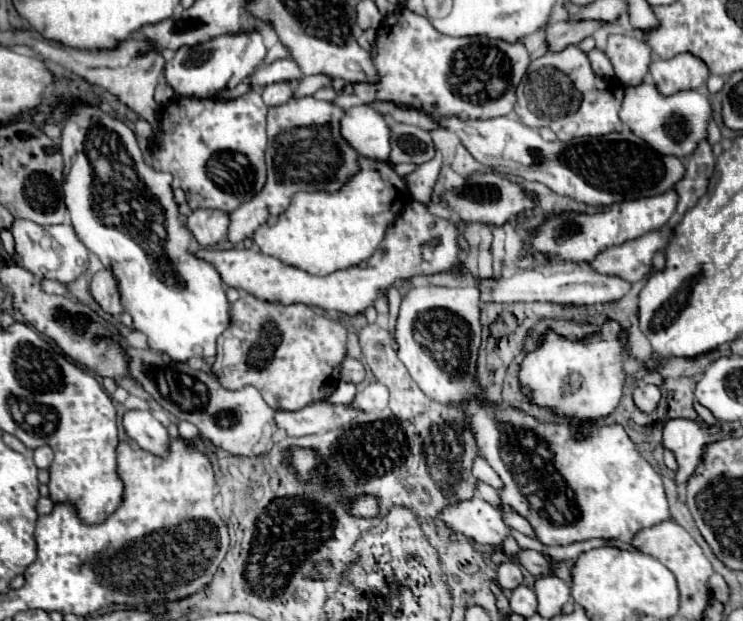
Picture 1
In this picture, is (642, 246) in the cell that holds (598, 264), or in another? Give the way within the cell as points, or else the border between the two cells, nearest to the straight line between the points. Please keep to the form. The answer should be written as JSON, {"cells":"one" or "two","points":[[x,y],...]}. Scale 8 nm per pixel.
{"cells":"one","points":[[608,255]]}

